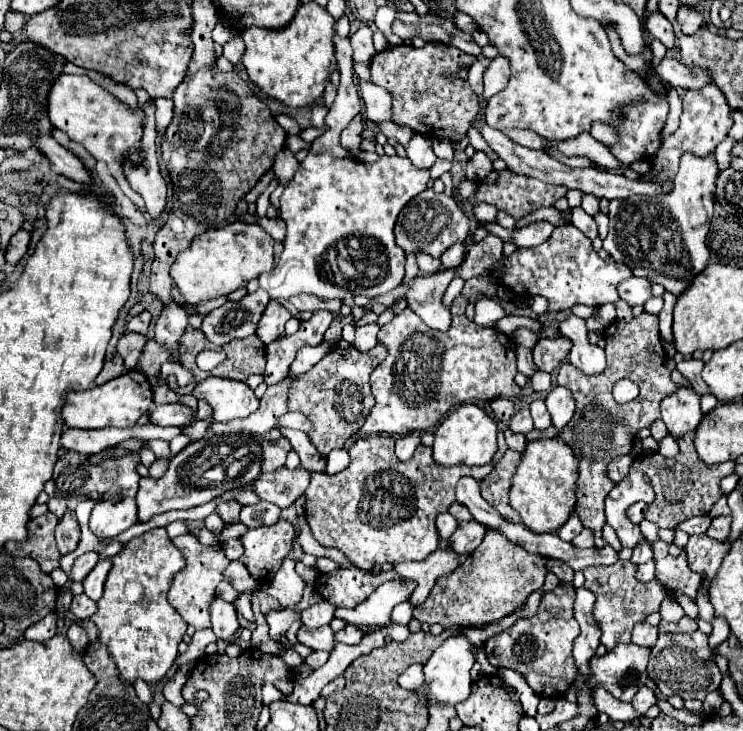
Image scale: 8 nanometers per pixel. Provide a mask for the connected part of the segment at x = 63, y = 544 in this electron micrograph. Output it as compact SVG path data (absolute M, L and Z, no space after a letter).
M67 510L65 516L59 520L57 528L55 528L55 538L57 538L57 548L61 554L69 554L77 548L79 544L79 522L75 518L75 512Z

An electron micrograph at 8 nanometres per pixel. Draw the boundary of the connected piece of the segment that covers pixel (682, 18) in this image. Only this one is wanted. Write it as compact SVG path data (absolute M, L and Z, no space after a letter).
M681 6L677 12L677 20L685 34L695 34L703 26L703 14L695 6Z

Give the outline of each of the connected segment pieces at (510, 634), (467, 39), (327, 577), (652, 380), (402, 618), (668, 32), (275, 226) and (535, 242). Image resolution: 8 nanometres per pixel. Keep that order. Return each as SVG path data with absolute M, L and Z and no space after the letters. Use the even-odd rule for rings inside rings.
M561 582L555 590L545 592L537 616L517 620L509 630L485 642L485 654L495 666L505 666L521 672L537 696L559 696L571 688L577 676L573 662L573 642L579 634L579 624L573 616L575 586Z
M455 32L455 34L451 34L451 46L457 46L459 50L463 50L463 52L467 52L467 54L473 54L473 56L479 56L481 54L481 46L477 46L477 42L471 38L471 34L467 34L467 32Z
M337 568L335 572L321 574L315 588L325 600L335 604L337 608L353 608L361 604L365 598L369 598L369 594L373 594L377 586L391 580L401 582L403 578L395 570L369 576L365 570L359 570L359 568L351 568L351 570Z
M643 312L641 316L635 316L633 322L615 320L605 328L603 338L607 342L605 346L607 368L601 374L587 376L569 362L563 362L557 372L557 384L569 388L577 402L571 422L559 432L559 438L571 446L573 454L579 460L575 512L579 514L583 526L595 532L597 548L605 546L601 538L601 528L605 526L603 500L605 494L615 486L615 482L607 476L609 462L621 454L631 452L637 432L641 428L651 428L653 422L661 418L659 408L661 400L673 394L677 388L681 388L671 380L671 372L665 366L665 350L659 334L659 318L655 314ZM621 378L629 378L639 386L639 396L627 404L617 404L611 394L613 384Z
M405 600L405 602L397 604L391 613L390 622L388 625L392 623L408 625L409 620L411 620L411 612L413 612L413 608L415 608L415 606L413 606L409 600Z
M653 12L647 16L647 30L653 38L661 40L667 48L673 48L675 46L675 32L673 32L673 26L671 22L661 14L661 12Z
M263 216L263 218L257 218L257 224L265 232L269 232L271 238L275 238L277 242L283 242L283 238L285 238L285 222L281 218L267 218L267 216Z
M531 222L523 228L501 228L499 224L481 224L485 226L491 234L499 236L503 242L513 242L517 248L533 248L533 246L539 246L541 242L545 242L551 232L553 232L553 224L549 222Z

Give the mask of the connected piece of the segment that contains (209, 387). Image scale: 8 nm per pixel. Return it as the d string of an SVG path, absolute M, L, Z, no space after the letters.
M207 378L197 384L193 396L205 398L213 408L213 422L231 422L235 418L247 418L259 408L259 398L253 388L239 380Z

